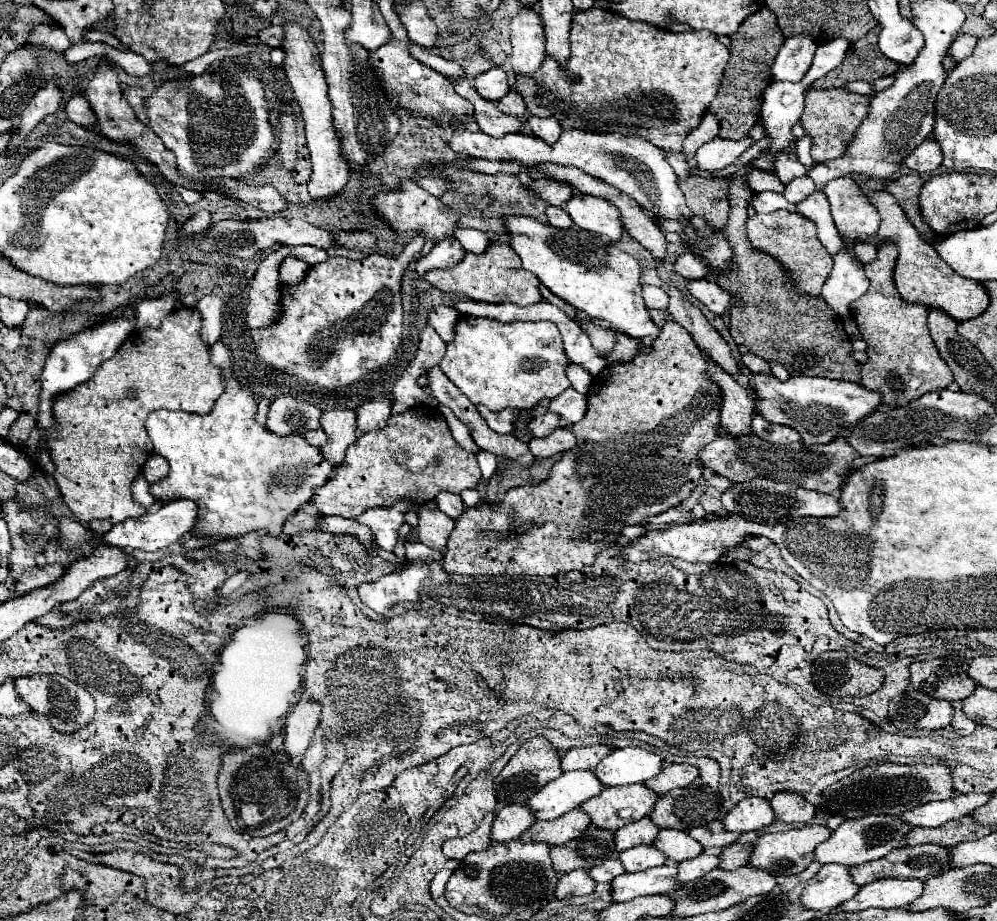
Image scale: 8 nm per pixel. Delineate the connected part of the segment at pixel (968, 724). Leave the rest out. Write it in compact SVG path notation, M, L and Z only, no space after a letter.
M956 709L956 711L954 711L954 719L952 719L950 727L952 727L958 735L970 735L970 733L976 729L974 721L968 719L968 717L962 713L962 709Z

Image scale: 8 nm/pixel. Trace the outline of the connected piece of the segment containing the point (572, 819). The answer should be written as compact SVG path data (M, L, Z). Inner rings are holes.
M574 809L554 821L536 821L534 825L530 825L530 829L526 829L520 835L520 841L522 843L542 841L542 843L548 843L550 847L564 845L566 841L578 837L588 827L588 823L590 823L590 817L580 809Z

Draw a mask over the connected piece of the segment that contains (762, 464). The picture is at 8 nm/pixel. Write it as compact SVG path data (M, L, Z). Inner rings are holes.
M726 431L714 443L708 443L702 449L702 463L714 473L734 479L734 481L752 481L756 477L766 477L774 481L790 481L804 489L814 489L820 493L836 493L842 489L844 475L850 473L852 461L860 457L854 447L844 439L838 437L826 445L812 445L804 447L802 441L790 445L778 445L764 441L756 435L742 435L742 439L730 437Z

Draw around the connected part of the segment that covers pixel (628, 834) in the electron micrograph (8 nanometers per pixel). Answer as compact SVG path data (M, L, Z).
M640 819L640 821L634 821L622 829L618 829L614 833L614 847L616 851L626 851L630 847L638 847L638 845L650 845L656 835L658 835L658 827L648 819Z

